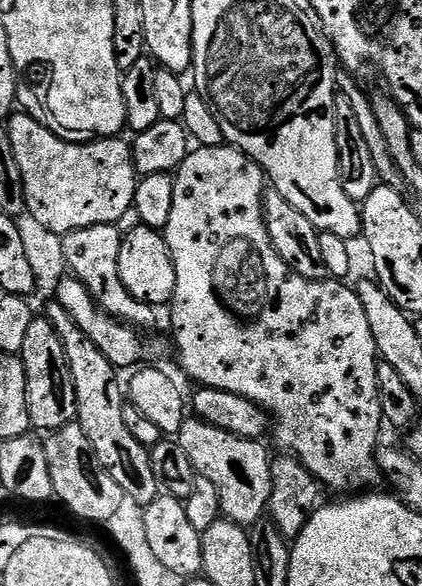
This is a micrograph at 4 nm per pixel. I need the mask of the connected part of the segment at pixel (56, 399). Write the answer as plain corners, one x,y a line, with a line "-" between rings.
33,316
26,340
22,343
22,351
18,356
24,362
26,371
26,403
32,429
55,431
73,424
78,417
74,379
70,375
62,339
58,337
58,331
49,323
47,316

